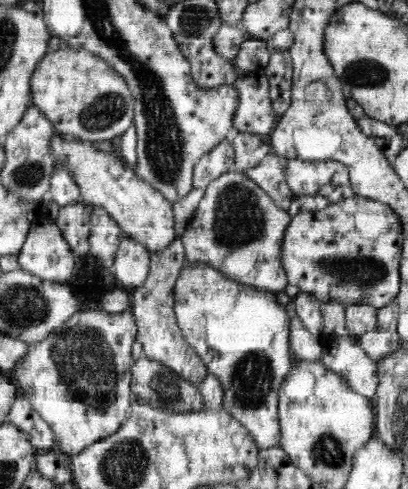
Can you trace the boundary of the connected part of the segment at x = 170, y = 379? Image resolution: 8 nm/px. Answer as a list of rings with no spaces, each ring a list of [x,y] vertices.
[[[142,355],[130,366],[131,390],[138,404],[150,404],[167,413],[183,413],[186,410],[204,409],[203,397],[196,384],[184,380],[180,375],[158,362]]]

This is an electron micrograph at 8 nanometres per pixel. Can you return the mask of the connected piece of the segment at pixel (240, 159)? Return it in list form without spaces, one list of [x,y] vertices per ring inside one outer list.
[[[239,132],[233,140],[235,157],[232,170],[242,172],[246,168],[258,166],[267,154],[270,154],[270,145],[267,137],[248,132]]]

